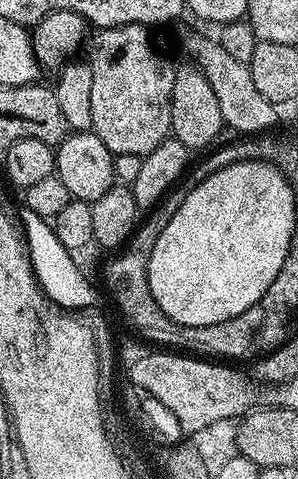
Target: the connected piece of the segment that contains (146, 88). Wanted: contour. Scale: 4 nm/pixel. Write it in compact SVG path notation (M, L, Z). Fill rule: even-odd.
M123 25L122 27L110 27L109 29L101 29L93 32L90 37L90 49L92 45L92 57L90 56L90 64L92 66L92 85L90 90L90 115L92 116L91 132L98 135L98 139L102 139L102 143L106 143L106 147L113 155L138 155L145 157L150 151L154 151L154 147L158 147L158 143L169 140L172 131L172 92L174 91L174 79L176 78L177 66L171 65L158 50L152 46L152 41L148 38L149 30L142 25Z

